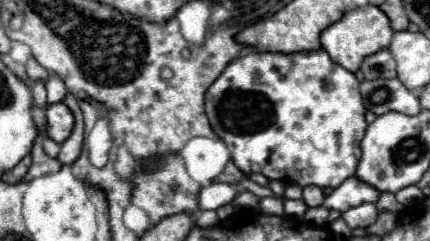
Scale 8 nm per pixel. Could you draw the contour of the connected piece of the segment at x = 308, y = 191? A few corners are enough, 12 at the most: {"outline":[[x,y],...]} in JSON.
{"outline":[[303,187],[303,201],[319,207],[325,199],[321,187]]}

